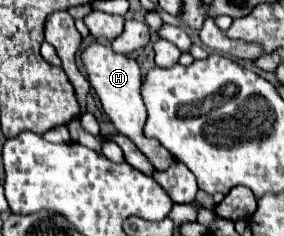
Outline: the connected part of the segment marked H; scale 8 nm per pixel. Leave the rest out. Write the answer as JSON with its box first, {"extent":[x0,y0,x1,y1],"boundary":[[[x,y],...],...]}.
{"extent":[82,43,174,171],"boundary":[[[92,43],[82,51],[82,65],[86,69],[86,77],[92,85],[92,89],[96,91],[104,113],[108,115],[108,119],[112,121],[112,125],[116,127],[116,131],[120,135],[126,135],[152,163],[152,167],[156,171],[166,171],[170,167],[170,163],[174,161],[172,155],[160,147],[160,143],[156,143],[156,139],[144,139],[144,123],[146,123],[146,107],[142,103],[142,95],[140,95],[140,87],[142,87],[142,75],[140,75],[140,67],[138,63],[122,53],[112,51],[110,45],[104,43]]]}

